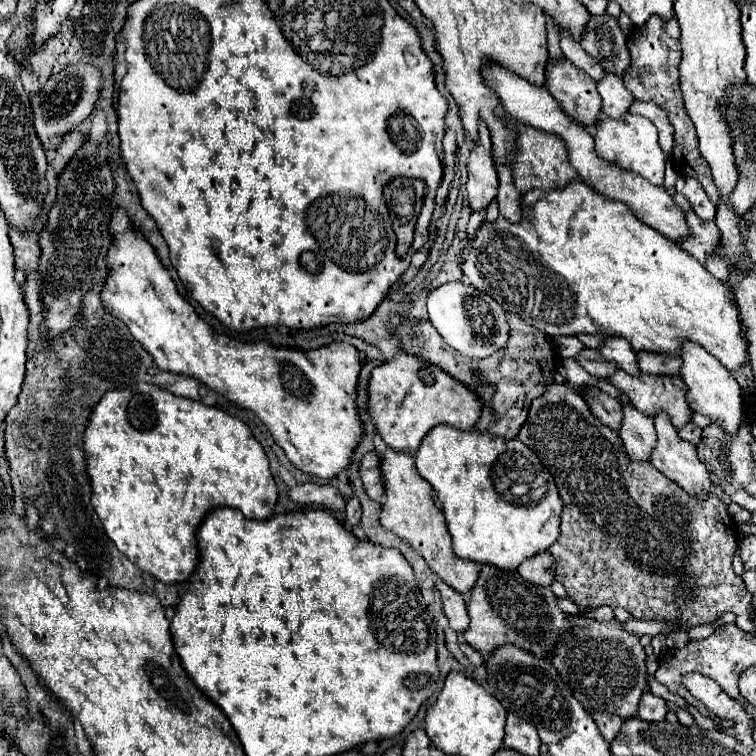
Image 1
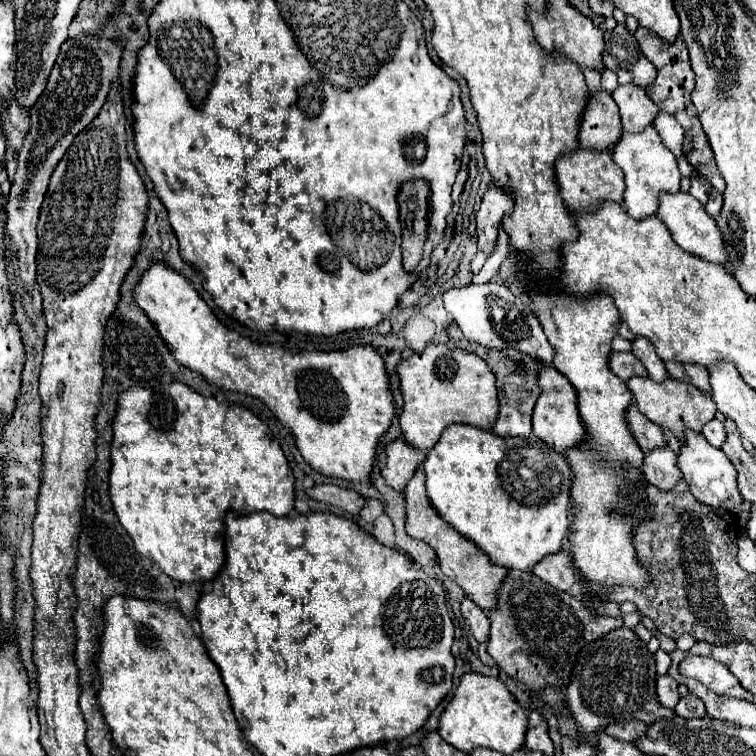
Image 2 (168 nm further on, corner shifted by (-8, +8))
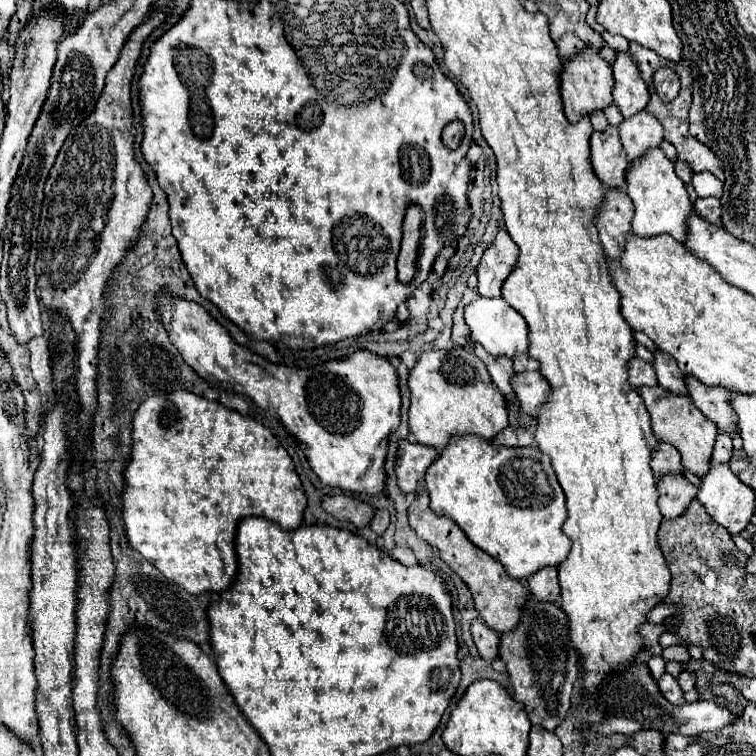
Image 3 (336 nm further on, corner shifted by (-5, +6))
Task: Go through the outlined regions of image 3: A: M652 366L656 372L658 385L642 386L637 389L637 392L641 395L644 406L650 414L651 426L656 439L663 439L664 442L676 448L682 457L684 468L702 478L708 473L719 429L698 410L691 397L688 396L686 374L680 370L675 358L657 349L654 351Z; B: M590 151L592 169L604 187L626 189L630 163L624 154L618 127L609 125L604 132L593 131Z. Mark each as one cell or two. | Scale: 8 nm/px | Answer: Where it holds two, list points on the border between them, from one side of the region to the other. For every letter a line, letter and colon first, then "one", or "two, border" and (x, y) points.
A: two, border (658, 385), (675, 393), (687, 395)
B: one

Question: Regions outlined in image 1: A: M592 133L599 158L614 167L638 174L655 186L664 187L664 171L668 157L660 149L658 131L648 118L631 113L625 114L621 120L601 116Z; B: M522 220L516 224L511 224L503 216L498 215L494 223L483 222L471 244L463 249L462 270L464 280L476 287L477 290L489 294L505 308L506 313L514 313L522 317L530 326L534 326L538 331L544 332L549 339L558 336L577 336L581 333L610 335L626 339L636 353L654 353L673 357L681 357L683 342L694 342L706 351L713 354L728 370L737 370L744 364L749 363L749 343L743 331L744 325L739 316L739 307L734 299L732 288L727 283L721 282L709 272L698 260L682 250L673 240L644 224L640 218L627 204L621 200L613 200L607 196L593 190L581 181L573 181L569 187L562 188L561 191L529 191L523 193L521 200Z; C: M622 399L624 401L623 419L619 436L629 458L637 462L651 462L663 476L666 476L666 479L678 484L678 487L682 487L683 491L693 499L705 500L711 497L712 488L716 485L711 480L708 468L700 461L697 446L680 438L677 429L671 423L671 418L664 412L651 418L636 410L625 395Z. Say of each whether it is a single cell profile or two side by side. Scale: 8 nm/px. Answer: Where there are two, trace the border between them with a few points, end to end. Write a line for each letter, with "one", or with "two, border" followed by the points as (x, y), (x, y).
A: one
B: one
C: two, border (652, 418), (656, 433), (656, 443), (649, 460)

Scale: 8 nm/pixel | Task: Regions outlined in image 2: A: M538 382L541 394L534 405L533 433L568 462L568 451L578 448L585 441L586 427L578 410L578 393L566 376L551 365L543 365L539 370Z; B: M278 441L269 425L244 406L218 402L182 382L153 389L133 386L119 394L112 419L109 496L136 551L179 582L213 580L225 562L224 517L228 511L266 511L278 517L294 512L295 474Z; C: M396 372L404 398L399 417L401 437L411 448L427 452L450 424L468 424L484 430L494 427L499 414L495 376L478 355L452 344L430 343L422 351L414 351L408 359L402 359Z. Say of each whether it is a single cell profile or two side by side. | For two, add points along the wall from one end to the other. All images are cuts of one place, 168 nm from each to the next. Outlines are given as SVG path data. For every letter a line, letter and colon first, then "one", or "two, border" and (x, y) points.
A: one
B: one
C: one

